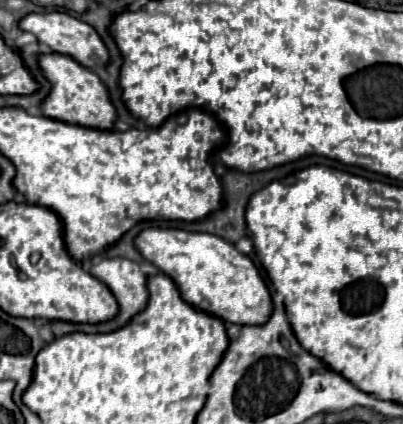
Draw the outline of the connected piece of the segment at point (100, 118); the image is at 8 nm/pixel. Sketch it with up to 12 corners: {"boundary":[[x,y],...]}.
{"boundary":[[40,54],[48,118],[112,130],[116,108],[98,74]]}

